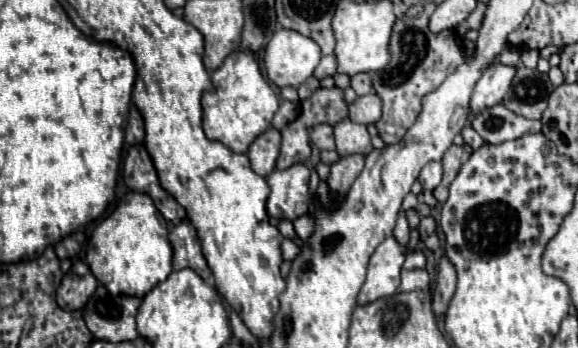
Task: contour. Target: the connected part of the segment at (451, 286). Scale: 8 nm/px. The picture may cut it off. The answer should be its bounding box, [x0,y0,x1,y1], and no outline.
[433,258,455,316]

